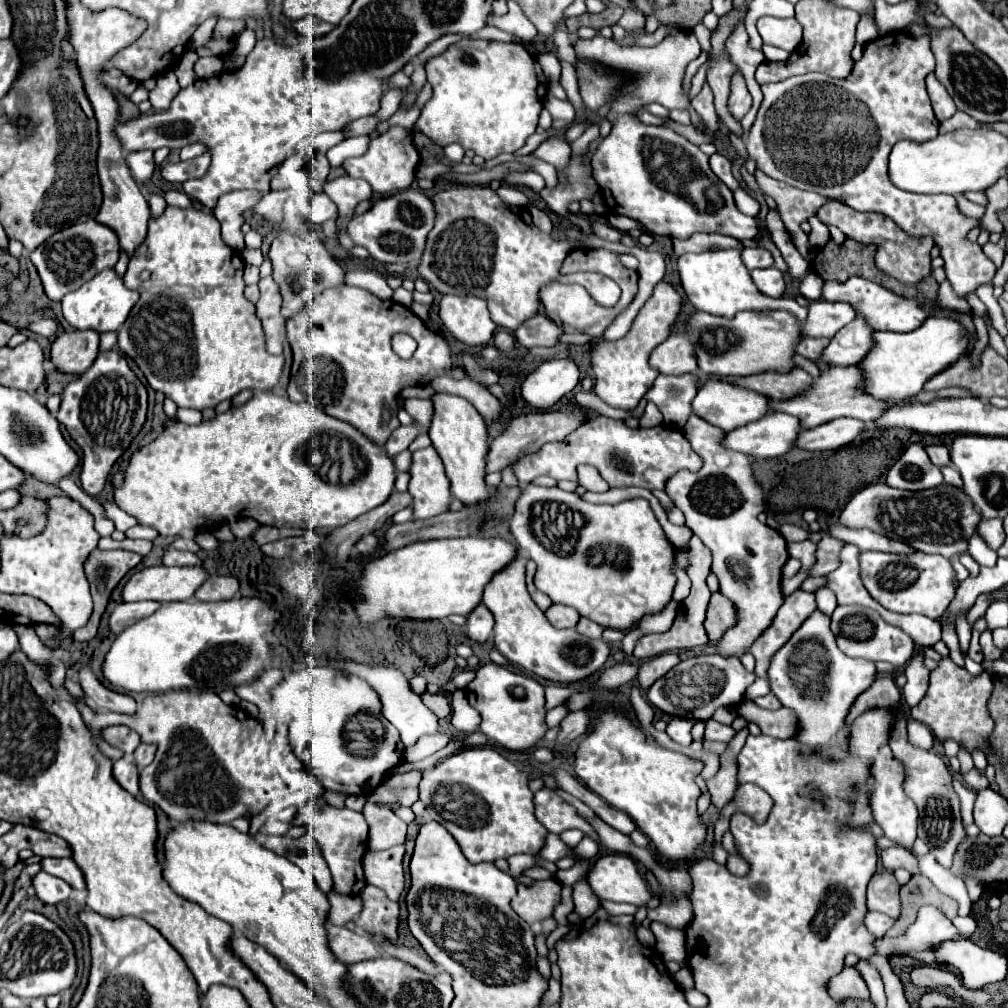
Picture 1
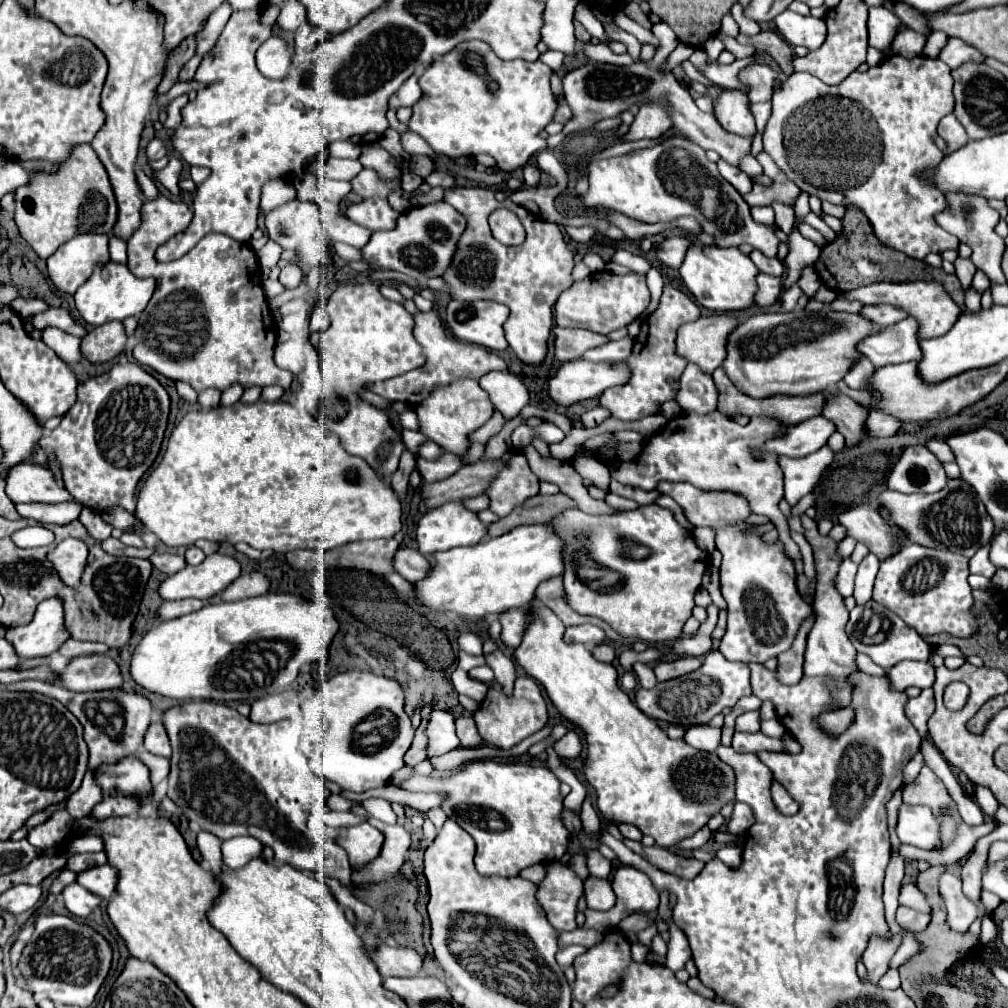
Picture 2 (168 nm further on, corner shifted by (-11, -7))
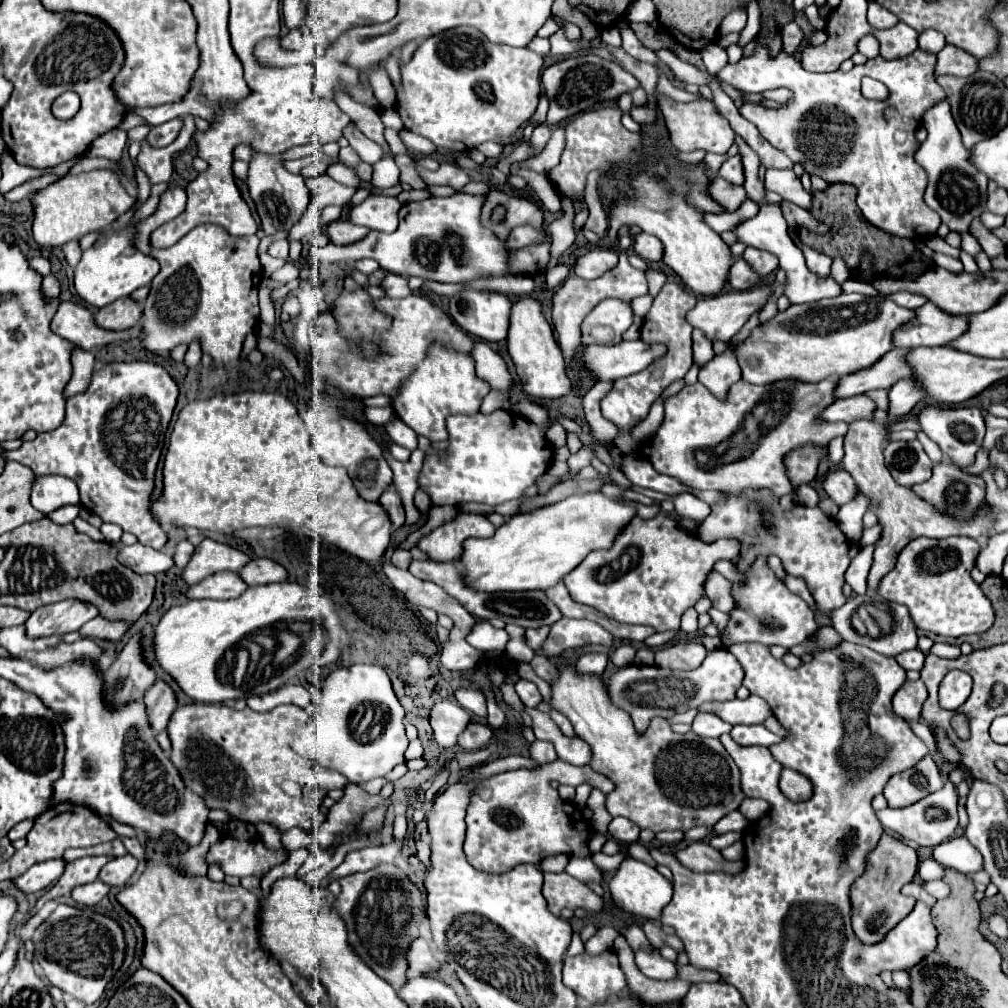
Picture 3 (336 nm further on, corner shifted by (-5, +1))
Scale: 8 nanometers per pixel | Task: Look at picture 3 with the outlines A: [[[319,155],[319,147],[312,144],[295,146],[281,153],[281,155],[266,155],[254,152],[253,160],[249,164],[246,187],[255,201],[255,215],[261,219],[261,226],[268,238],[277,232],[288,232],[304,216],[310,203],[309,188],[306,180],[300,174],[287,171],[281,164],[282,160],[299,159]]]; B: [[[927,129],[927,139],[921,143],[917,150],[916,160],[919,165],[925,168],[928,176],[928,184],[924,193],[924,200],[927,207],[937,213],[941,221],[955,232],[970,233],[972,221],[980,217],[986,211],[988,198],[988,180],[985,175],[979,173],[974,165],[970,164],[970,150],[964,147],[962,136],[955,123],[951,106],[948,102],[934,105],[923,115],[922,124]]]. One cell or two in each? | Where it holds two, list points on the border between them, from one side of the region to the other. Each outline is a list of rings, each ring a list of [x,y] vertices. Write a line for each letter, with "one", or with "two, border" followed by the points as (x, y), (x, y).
A: one
B: one

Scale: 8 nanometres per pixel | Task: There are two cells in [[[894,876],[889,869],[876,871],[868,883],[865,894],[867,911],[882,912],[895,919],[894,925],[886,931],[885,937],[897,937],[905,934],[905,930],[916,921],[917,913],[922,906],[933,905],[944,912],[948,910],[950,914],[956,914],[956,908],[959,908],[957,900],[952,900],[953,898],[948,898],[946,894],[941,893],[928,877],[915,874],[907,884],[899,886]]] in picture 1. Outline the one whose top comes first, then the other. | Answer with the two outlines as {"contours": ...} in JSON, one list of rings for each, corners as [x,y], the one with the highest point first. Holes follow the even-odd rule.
{"contours":[[[[889,869],[876,871],[868,883],[865,900],[867,911],[882,912],[897,919],[901,913],[899,886],[894,873]]],[[[915,874],[909,880],[899,890],[900,916],[886,931],[885,937],[897,937],[905,934],[905,930],[916,921],[917,913],[922,906],[933,905],[944,912],[948,910],[950,914],[956,914],[956,908],[959,908],[957,900],[952,900],[953,898],[948,898],[946,894],[941,893],[928,877]]]]}

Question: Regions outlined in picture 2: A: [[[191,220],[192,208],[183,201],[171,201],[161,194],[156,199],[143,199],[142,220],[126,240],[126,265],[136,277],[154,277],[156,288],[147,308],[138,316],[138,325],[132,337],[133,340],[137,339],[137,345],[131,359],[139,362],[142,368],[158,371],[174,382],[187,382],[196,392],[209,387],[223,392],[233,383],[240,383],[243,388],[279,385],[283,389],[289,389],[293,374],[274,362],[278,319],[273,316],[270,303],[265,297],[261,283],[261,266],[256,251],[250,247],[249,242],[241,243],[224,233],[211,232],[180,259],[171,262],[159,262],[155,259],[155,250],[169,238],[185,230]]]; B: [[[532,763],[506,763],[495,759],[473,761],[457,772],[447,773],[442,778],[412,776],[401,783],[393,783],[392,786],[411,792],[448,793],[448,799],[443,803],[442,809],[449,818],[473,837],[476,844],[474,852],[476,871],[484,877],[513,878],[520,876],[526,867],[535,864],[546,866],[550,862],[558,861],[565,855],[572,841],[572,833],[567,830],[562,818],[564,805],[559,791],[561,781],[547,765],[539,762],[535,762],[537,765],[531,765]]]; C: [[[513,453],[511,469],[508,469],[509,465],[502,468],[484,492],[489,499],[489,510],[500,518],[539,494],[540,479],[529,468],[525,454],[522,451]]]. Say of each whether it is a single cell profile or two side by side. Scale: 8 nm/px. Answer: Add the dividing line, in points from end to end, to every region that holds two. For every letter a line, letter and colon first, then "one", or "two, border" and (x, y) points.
A: one
B: one
C: one

